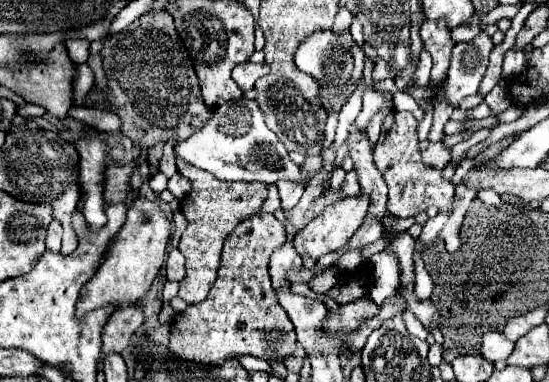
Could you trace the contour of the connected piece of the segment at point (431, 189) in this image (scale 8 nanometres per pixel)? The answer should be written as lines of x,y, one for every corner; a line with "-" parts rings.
393,111
385,117
373,159
375,159
375,167
383,173
389,187
387,207
391,215
405,219
417,215
419,211
427,211
427,207
431,205
435,205
441,213
449,211
455,197
455,187
451,181
443,179
441,171
425,167
421,163
419,141
417,141
417,119
411,113

